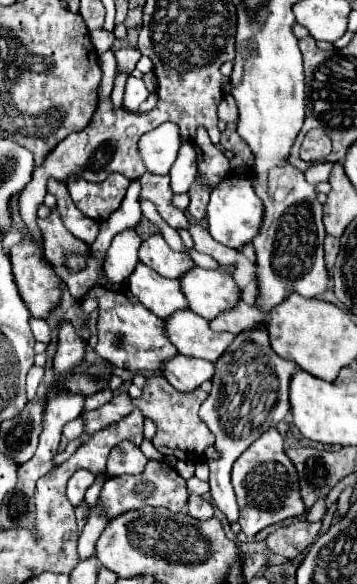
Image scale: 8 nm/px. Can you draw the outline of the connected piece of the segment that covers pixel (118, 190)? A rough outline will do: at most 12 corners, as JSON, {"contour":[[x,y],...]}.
{"contour":[[112,173],[102,183],[68,181],[74,205],[90,219],[108,219],[130,181]]}

